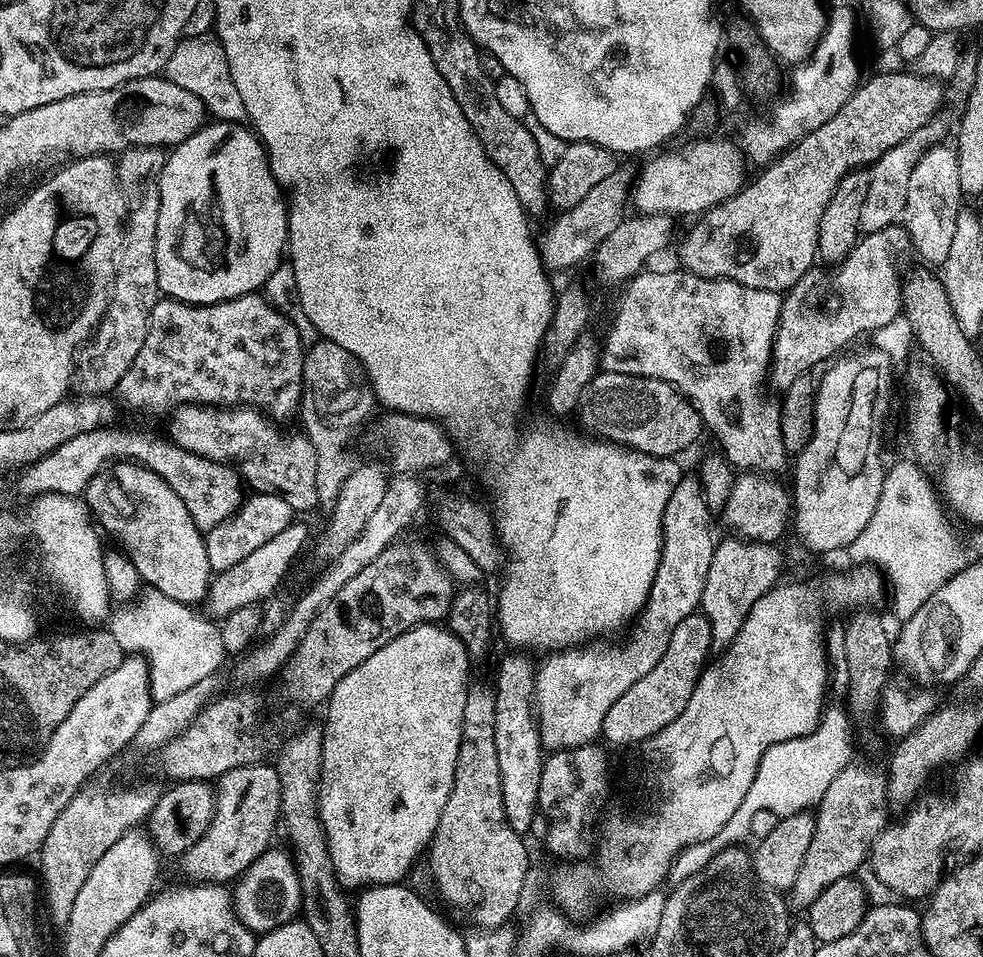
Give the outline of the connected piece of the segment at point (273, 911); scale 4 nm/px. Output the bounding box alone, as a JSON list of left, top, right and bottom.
[230,852,301,934]

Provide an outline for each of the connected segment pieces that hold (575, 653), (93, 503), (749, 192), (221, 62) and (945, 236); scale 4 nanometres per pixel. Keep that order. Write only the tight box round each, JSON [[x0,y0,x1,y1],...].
[[534,474,717,753],[86,462,210,606],[680,72,941,294],[165,37,248,123],[902,146,962,266]]

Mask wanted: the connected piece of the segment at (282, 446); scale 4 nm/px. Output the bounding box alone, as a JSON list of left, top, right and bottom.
[168,404,318,513]

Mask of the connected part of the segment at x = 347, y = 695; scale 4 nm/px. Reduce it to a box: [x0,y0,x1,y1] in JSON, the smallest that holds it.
[318,624,470,890]

